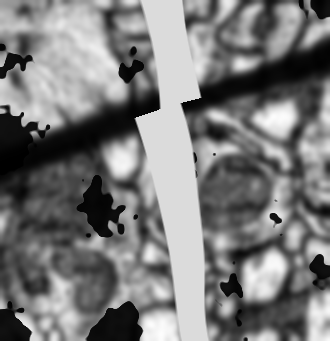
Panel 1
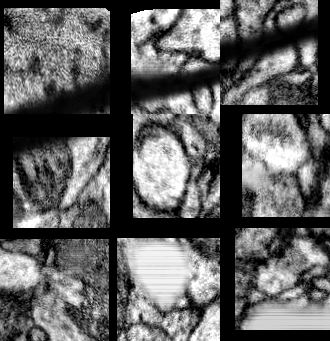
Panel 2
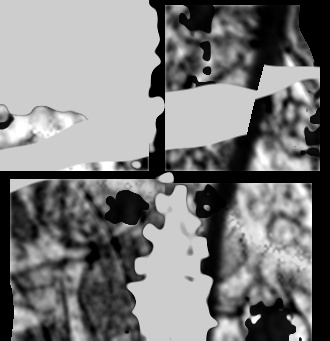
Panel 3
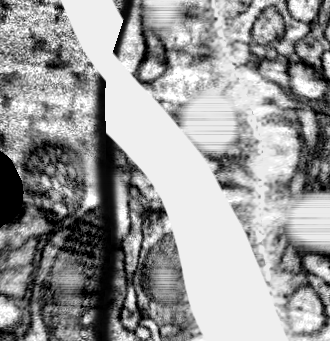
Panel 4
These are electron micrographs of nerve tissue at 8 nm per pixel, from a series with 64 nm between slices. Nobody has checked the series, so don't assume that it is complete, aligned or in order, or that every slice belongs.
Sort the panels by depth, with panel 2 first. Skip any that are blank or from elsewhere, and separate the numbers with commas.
2, 4, 1, 3

